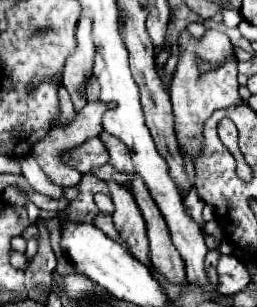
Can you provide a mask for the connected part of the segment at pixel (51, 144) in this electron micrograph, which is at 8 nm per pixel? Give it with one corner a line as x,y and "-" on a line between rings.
87,101
87,105
75,115
75,119
69,125
65,125
65,127
53,127
53,131
49,131
49,135
41,140
44,142
38,142
33,146
31,156
36,159
41,169
49,175
49,179
53,179
53,183
57,183
61,189
77,187
79,181
81,181
81,173
77,169
73,169
73,167
69,167
69,165
63,163
63,153
67,149
73,149
73,147
81,145
85,139
99,135
103,131
103,127
101,127
103,113
105,113
105,105
103,103
99,103
99,101

